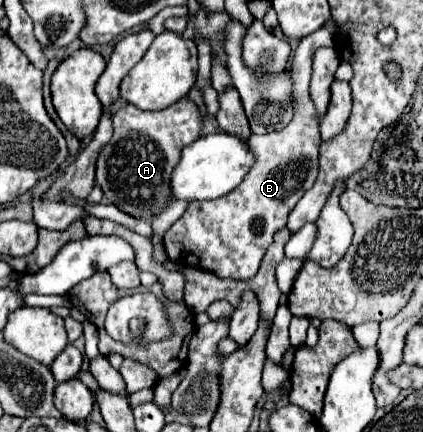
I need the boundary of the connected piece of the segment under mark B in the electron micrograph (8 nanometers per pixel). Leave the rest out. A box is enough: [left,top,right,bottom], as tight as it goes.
[163,20,335,280]

